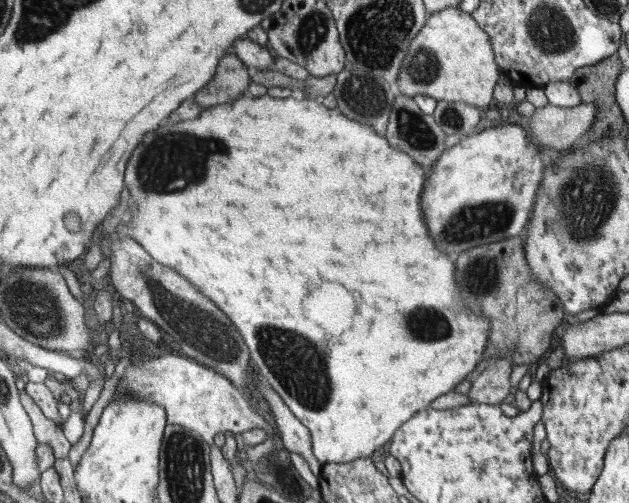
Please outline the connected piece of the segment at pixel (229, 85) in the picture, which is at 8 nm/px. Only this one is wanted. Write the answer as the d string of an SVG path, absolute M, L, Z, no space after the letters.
M227 52L221 59L217 76L214 76L210 84L202 88L201 92L192 96L199 108L210 108L217 104L236 101L238 97L246 93L252 82L251 69L233 53Z

